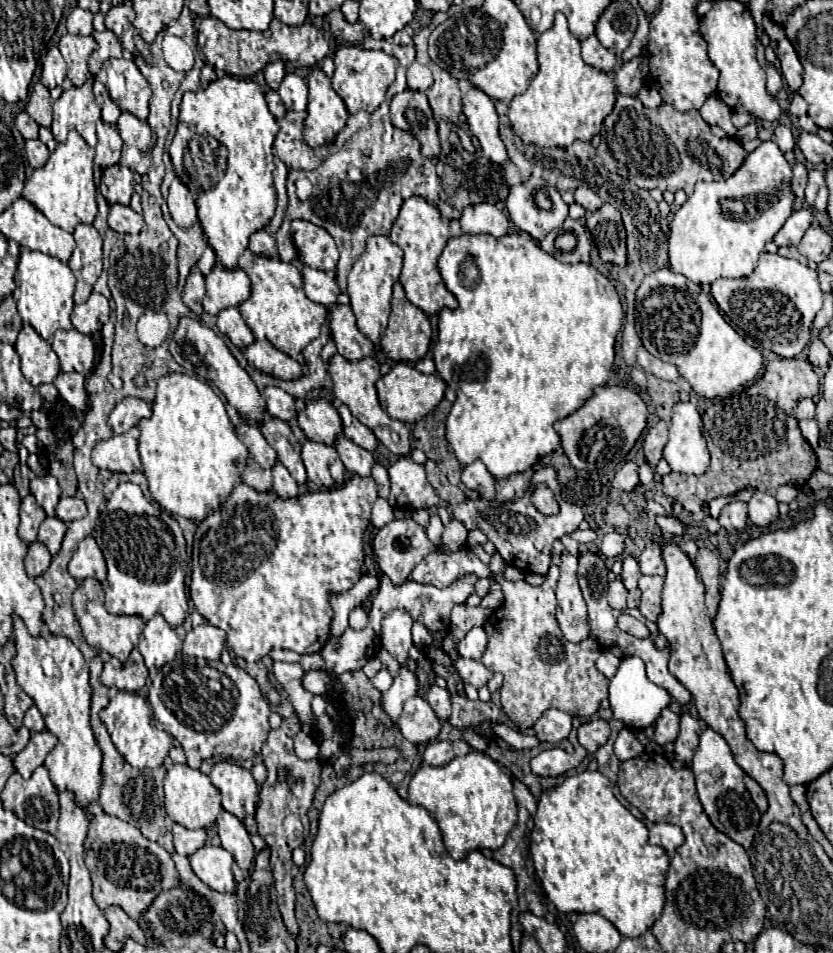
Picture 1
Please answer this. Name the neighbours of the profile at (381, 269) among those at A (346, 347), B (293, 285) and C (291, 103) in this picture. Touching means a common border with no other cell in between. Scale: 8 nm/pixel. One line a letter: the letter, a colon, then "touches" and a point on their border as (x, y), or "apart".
A: touches (360, 329)
B: apart
C: apart

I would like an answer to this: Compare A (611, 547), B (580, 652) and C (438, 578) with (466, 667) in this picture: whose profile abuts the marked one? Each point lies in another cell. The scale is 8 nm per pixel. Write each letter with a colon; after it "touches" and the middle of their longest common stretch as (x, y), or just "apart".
A: apart
B: touches (485, 666)
C: apart

